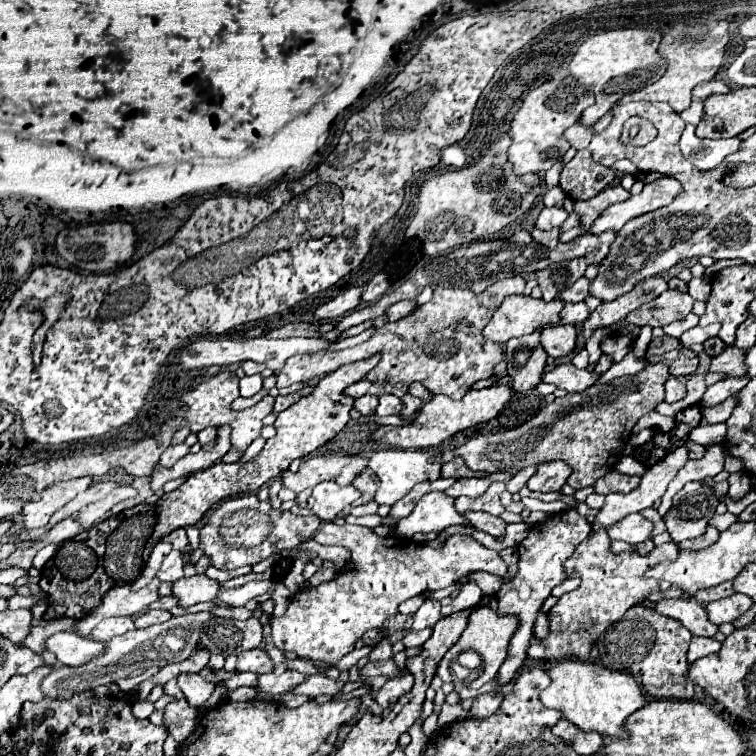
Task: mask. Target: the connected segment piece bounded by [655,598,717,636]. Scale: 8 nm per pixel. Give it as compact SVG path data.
M693 598L691 600L661 600L655 606L655 610L663 616L679 620L695 636L713 636L717 632L717 626L711 624L707 618L707 610Z

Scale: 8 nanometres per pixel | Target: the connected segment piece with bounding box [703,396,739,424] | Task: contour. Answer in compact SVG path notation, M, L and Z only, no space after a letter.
M729 396L725 402L721 402L721 404L717 404L717 406L711 406L711 408L705 408L705 410L703 410L703 418L705 418L709 424L725 422L725 420L731 416L731 412L733 412L733 408L735 408L737 402L739 402L737 396Z

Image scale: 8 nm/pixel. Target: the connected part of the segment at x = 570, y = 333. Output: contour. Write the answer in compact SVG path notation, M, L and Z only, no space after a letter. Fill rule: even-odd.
M559 324L559 326L545 326L541 332L541 346L551 358L561 358L569 354L575 348L577 332L571 324Z

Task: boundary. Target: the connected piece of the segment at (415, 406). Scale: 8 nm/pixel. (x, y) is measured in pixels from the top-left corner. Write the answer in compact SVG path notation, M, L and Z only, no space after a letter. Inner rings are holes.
M405 394L401 400L403 400L403 412L401 412L403 418L413 416L413 414L421 408L421 404L423 404L419 398L415 398L415 396L411 396L411 394Z

